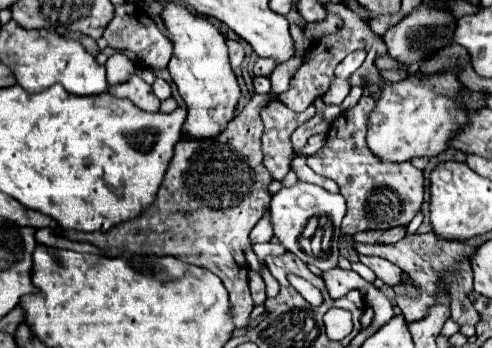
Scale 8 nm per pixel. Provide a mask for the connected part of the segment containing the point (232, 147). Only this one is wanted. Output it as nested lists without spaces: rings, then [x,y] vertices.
[[[255,94],[251,102],[241,110],[237,118],[233,118],[223,134],[207,140],[189,138],[187,134],[181,134],[181,140],[175,144],[175,156],[171,160],[171,168],[167,170],[163,184],[157,194],[155,206],[149,206],[137,220],[129,220],[125,224],[119,224],[111,228],[109,232],[71,232],[55,228],[55,234],[61,234],[67,240],[75,242],[89,242],[103,250],[107,256],[119,256],[123,252],[137,252],[137,254],[155,254],[155,256],[173,256],[181,262],[195,264],[201,268],[211,270],[217,274],[225,288],[229,290],[229,302],[231,302],[231,320],[237,328],[243,328],[249,324],[249,314],[253,310],[253,300],[249,294],[249,270],[245,262],[245,248],[251,246],[249,232],[251,228],[265,216],[271,202],[271,192],[267,190],[271,184],[271,174],[267,168],[263,168],[263,154],[261,154],[261,134],[263,134],[263,120],[261,110],[271,102],[277,100],[277,94]]]

